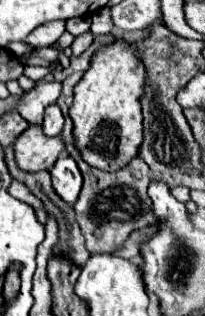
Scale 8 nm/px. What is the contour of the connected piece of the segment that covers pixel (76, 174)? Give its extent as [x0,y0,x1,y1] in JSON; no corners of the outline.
[50,155,82,203]

